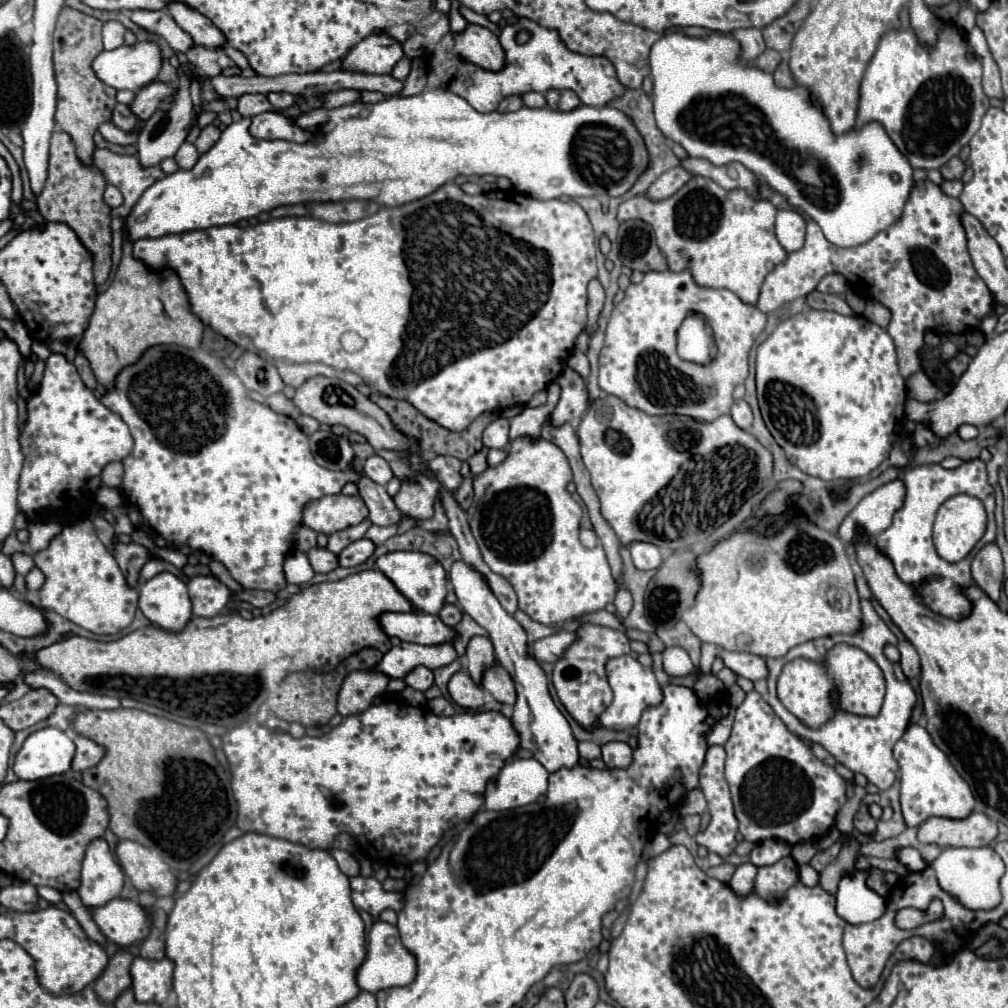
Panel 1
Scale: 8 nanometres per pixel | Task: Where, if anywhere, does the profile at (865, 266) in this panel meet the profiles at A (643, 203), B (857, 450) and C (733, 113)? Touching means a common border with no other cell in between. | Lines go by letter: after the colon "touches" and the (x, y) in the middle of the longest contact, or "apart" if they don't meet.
A: touches (766, 276)
B: touches (896, 353)
C: touches (872, 236)

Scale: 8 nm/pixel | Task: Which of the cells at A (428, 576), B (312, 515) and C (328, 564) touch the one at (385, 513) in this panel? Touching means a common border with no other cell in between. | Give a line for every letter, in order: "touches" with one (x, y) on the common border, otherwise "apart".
A: apart
B: touches (364, 503)
C: apart

